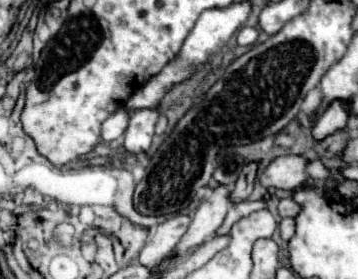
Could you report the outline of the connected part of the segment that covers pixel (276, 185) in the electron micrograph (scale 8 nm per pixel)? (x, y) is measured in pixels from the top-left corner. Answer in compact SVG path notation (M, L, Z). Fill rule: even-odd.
M285 155L277 157L275 161L269 163L269 167L259 175L259 181L263 187L273 187L273 189L287 189L295 191L305 185L307 173L305 173L307 159L299 155Z

